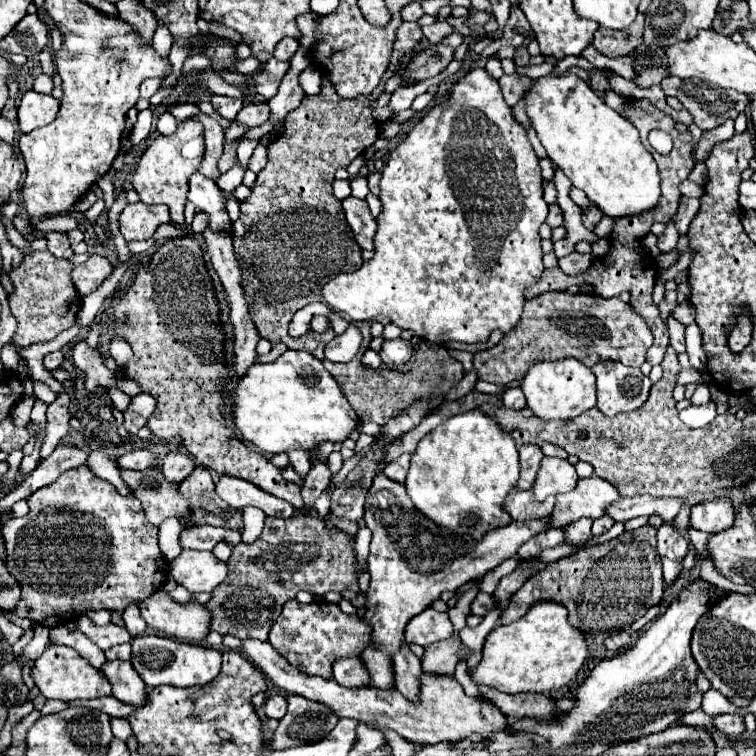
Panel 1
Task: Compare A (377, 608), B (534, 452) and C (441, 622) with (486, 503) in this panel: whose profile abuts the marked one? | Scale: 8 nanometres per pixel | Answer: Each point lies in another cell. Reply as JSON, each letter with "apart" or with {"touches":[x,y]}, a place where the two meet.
{"A":{"touches":[444,527]},"B":{"touches":[519,467]},"C":"apart"}

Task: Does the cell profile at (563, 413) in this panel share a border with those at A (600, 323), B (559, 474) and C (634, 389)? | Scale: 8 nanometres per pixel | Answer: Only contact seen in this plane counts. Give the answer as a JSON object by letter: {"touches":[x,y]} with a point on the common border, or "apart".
{"A":{"touches":[558,359]},"B":"apart","C":{"touches":[595,387]}}

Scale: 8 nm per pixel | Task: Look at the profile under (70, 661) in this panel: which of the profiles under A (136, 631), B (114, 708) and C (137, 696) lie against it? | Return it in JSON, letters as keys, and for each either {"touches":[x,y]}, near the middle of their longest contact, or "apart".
{"A":"apart","B":{"touches":[102,696]},"C":{"touches":[108,680]}}

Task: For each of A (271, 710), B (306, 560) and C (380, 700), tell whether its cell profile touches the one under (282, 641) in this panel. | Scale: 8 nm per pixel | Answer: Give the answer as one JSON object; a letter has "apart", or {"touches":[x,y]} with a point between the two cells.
{"A":"apart","B":{"touches":[278,616]},"C":{"touches":[296,666]}}

